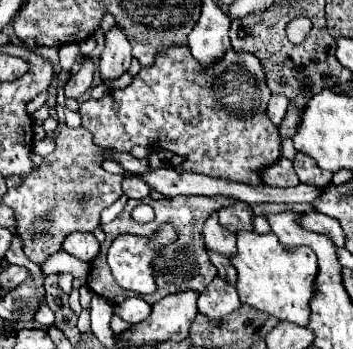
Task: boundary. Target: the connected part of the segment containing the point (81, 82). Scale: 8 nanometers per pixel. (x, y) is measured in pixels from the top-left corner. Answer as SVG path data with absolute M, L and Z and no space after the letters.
M87 60L81 66L81 70L75 76L71 76L71 80L67 82L67 86L65 86L65 98L81 98L91 88L93 70L95 70L93 60Z

